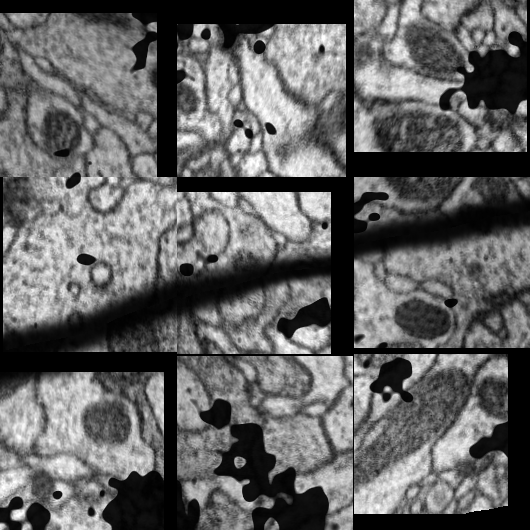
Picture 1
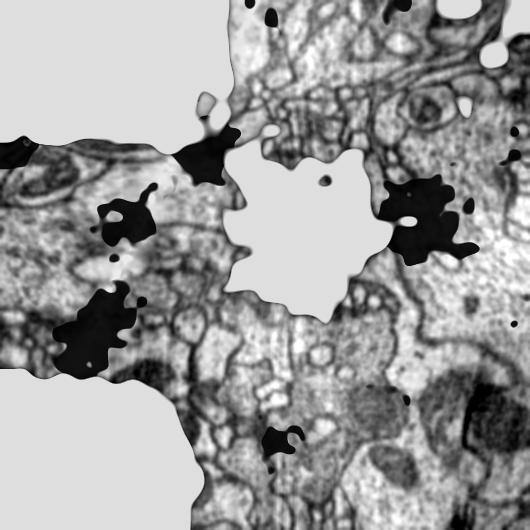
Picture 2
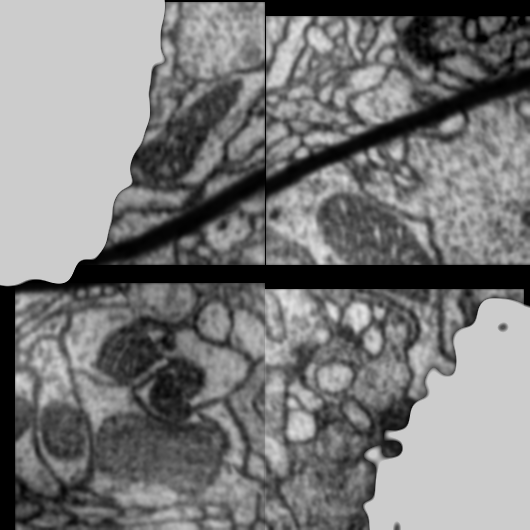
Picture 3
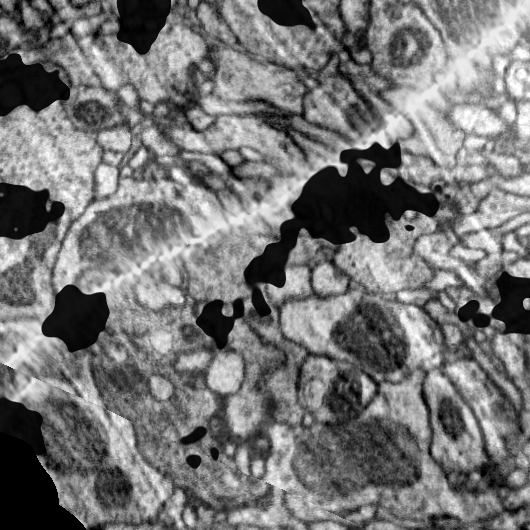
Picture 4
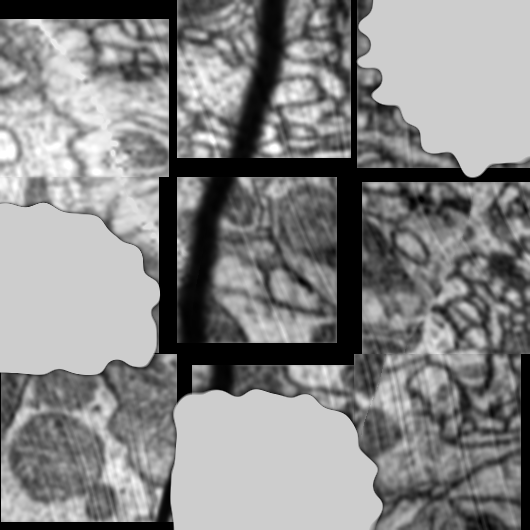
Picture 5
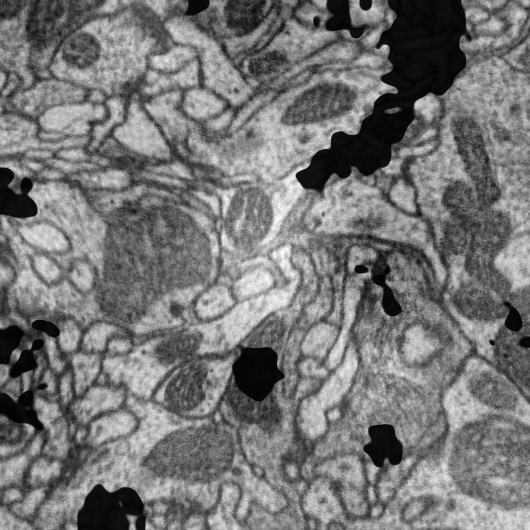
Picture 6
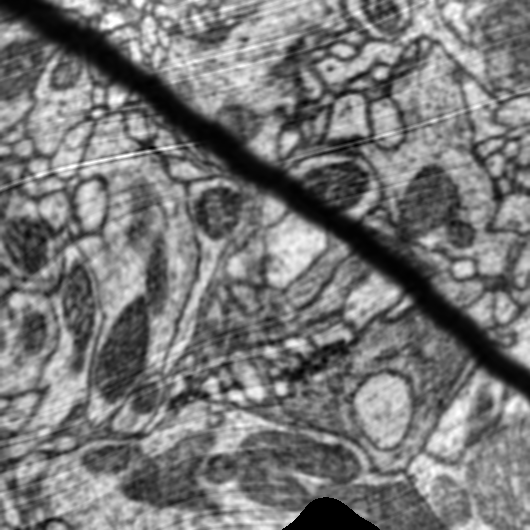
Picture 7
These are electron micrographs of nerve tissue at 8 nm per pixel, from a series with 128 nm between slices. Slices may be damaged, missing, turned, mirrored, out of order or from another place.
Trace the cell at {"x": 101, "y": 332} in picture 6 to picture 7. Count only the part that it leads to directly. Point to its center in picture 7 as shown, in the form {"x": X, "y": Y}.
{"x": 291, "y": 139}

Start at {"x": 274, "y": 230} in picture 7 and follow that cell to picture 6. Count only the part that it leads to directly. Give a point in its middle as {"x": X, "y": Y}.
{"x": 148, "y": 365}

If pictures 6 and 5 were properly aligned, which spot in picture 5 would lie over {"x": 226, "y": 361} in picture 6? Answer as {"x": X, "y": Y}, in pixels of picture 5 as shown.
{"x": 312, "y": 385}

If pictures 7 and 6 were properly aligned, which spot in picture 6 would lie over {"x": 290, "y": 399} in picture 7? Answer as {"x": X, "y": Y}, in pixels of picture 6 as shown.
{"x": 407, "y": 255}

